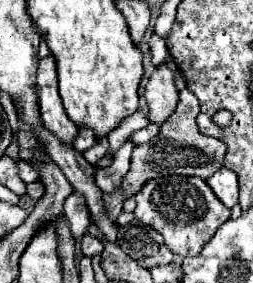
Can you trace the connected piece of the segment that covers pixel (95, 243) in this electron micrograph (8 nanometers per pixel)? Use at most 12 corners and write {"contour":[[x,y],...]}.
{"contour":[[96,236],[82,238],[82,254],[94,256],[102,252],[102,244]]}

